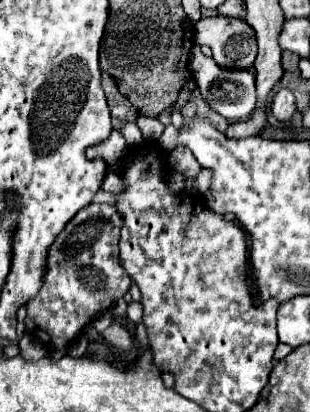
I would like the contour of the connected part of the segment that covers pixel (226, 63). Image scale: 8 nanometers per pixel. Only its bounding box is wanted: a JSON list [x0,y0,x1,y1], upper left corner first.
[195,18,257,68]

